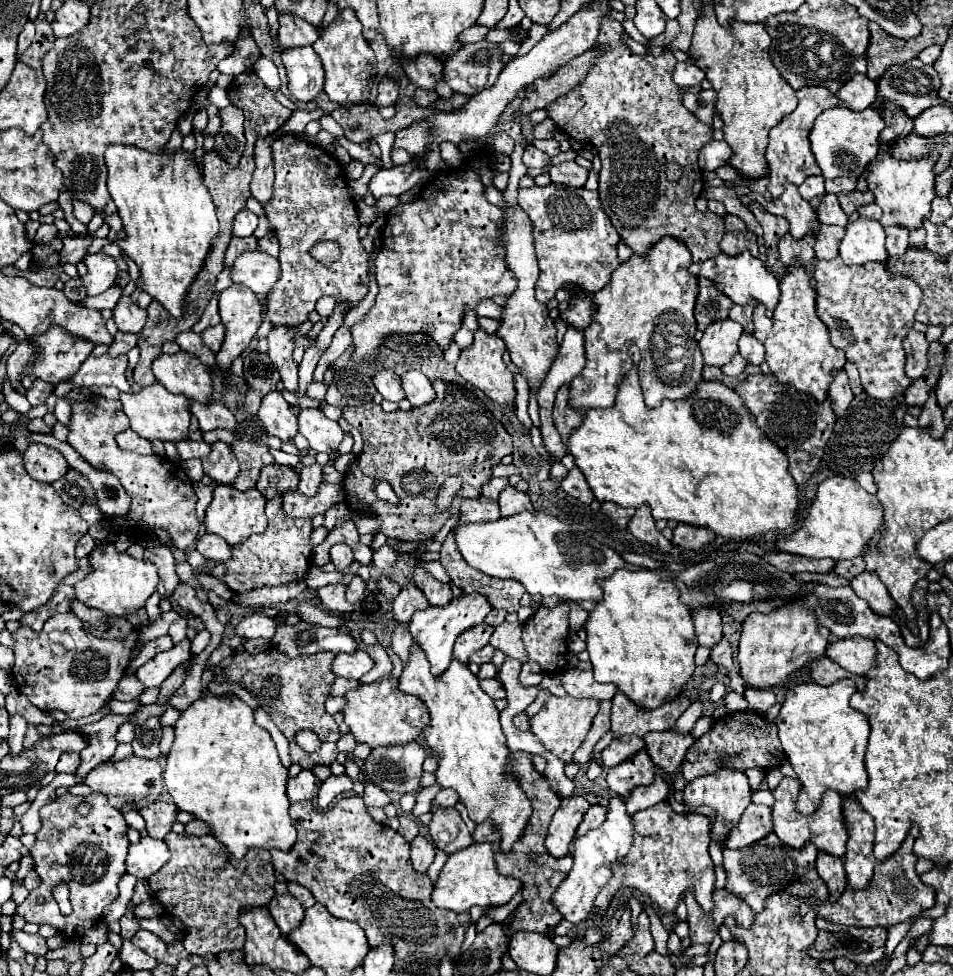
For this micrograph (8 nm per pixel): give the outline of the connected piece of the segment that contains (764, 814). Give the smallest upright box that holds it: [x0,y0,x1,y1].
[725,804,773,850]

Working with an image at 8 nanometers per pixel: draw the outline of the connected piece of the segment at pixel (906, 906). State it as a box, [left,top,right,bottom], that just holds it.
[817,826,935,928]

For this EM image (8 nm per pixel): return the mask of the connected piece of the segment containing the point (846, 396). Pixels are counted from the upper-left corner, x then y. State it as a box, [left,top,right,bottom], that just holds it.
[829,372,853,418]

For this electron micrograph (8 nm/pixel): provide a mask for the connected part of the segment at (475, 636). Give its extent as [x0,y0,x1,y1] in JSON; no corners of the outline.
[453,624,493,662]

